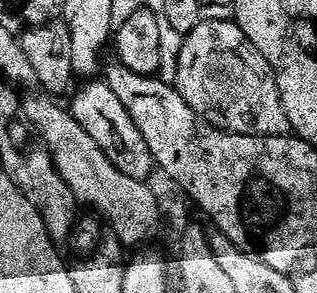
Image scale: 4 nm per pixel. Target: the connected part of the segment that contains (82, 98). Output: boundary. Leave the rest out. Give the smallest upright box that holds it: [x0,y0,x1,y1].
[70,80,156,181]

